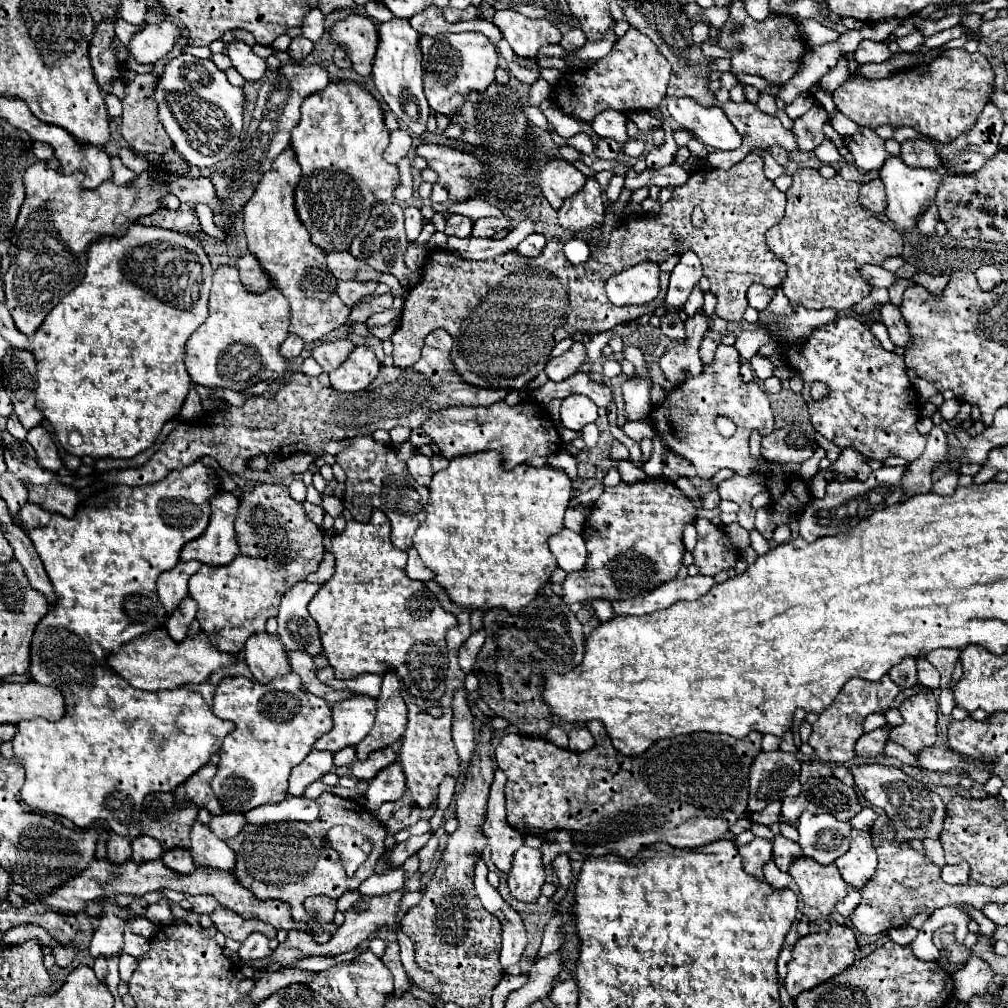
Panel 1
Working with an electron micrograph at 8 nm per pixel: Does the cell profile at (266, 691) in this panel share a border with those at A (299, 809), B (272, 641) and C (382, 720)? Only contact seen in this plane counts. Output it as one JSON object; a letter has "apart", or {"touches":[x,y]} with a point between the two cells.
{"A":{"touches":[265,804]},"B":{"touches":[272,679]},"C":"apart"}

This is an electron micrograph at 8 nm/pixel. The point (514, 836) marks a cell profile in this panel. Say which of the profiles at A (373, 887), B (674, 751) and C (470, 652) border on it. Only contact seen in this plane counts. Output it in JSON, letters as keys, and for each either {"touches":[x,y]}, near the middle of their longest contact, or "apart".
{"A":"apart","B":{"touches":[505,803]},"C":"apart"}

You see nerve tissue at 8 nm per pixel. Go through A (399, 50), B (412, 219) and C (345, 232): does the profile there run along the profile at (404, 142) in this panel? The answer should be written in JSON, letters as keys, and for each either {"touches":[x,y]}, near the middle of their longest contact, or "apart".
{"A":{"touches":[407,131]},"B":"apart","C":{"touches":[384,151]}}

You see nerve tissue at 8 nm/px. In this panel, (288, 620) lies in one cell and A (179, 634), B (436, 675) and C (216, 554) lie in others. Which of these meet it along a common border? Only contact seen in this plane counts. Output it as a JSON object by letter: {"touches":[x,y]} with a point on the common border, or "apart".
{"A":"apart","B":{"touches":[314,619]},"C":"apart"}

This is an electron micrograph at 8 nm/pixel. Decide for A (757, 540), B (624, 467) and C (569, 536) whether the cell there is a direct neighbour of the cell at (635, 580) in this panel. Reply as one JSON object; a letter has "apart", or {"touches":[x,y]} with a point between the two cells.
{"A":"apart","B":{"touches":[634,483]},"C":{"touches":[585,560]}}

